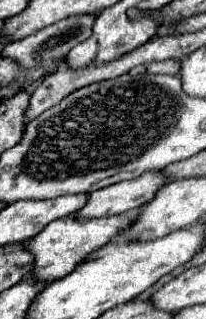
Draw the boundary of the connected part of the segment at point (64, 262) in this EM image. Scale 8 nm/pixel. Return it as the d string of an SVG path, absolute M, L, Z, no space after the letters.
M135 213L131 215L113 215L113 217L99 217L99 219L81 219L81 217L61 217L57 221L51 221L39 235L35 235L29 243L25 243L25 249L29 249L35 255L33 265L33 279L37 281L57 281L73 271L79 263L87 259L87 255L103 245L107 245L111 239L115 239L123 229L127 229L135 221Z

